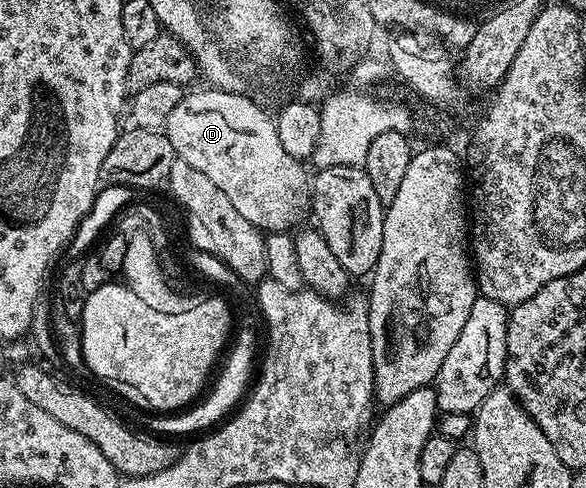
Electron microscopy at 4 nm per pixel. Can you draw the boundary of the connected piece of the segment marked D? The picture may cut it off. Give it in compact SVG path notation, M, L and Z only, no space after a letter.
M213 86L203 89L203 92L187 91L168 118L164 131L168 142L172 142L175 157L188 162L188 166L196 166L200 174L205 174L216 187L224 190L234 209L263 233L289 233L297 229L305 221L302 219L309 217L312 212L312 176L309 171L306 173L307 165L284 150L277 123L271 113L269 116L254 101L257 99Z

